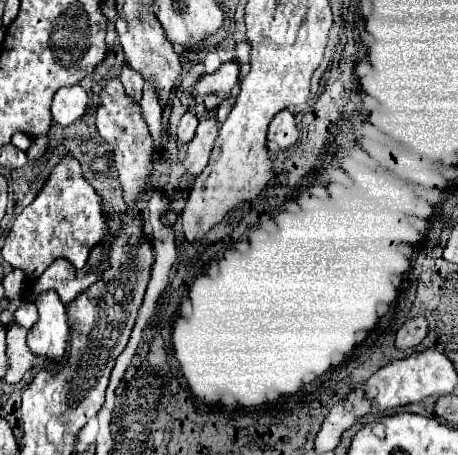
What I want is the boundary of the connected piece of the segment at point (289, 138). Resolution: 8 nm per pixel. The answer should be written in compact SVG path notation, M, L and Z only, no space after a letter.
M289 110L279 112L271 124L269 124L269 132L267 132L267 140L275 142L281 150L291 148L297 140L299 140L299 130L295 126L295 118Z

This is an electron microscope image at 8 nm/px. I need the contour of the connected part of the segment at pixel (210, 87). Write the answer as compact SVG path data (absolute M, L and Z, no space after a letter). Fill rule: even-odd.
M225 62L217 72L201 76L195 84L195 100L207 110L215 110L233 90L239 78L239 62Z

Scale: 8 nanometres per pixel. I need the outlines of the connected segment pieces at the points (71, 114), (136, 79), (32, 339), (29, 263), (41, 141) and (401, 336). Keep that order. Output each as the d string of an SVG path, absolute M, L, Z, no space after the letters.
M71 86L71 88L61 88L55 98L51 112L55 116L55 122L61 126L69 126L75 120L79 120L85 114L87 108L87 92L81 86Z
M124 61L120 79L127 95L133 98L137 103L139 103L143 96L144 80L142 76L134 70L131 70L127 62Z
M55 290L39 294L35 304L39 308L39 322L29 330L27 344L35 356L61 362L69 340L69 320L65 306L61 304Z
M65 156L59 166L55 166L37 198L13 222L1 248L1 256L7 264L25 272L25 278L29 280L27 286L39 280L45 268L57 258L69 260L75 266L77 276L85 276L83 268L87 264L87 256L99 244L103 234L105 222L101 196L83 178L79 162L71 156Z
M35 136L31 138L31 146L27 150L29 160L41 160L41 156L47 152L49 146L49 136Z
M417 316L417 318L405 322L405 324L397 330L395 346L397 346L399 350L419 346L427 334L429 334L429 324L427 324L427 320L425 320L423 316Z

